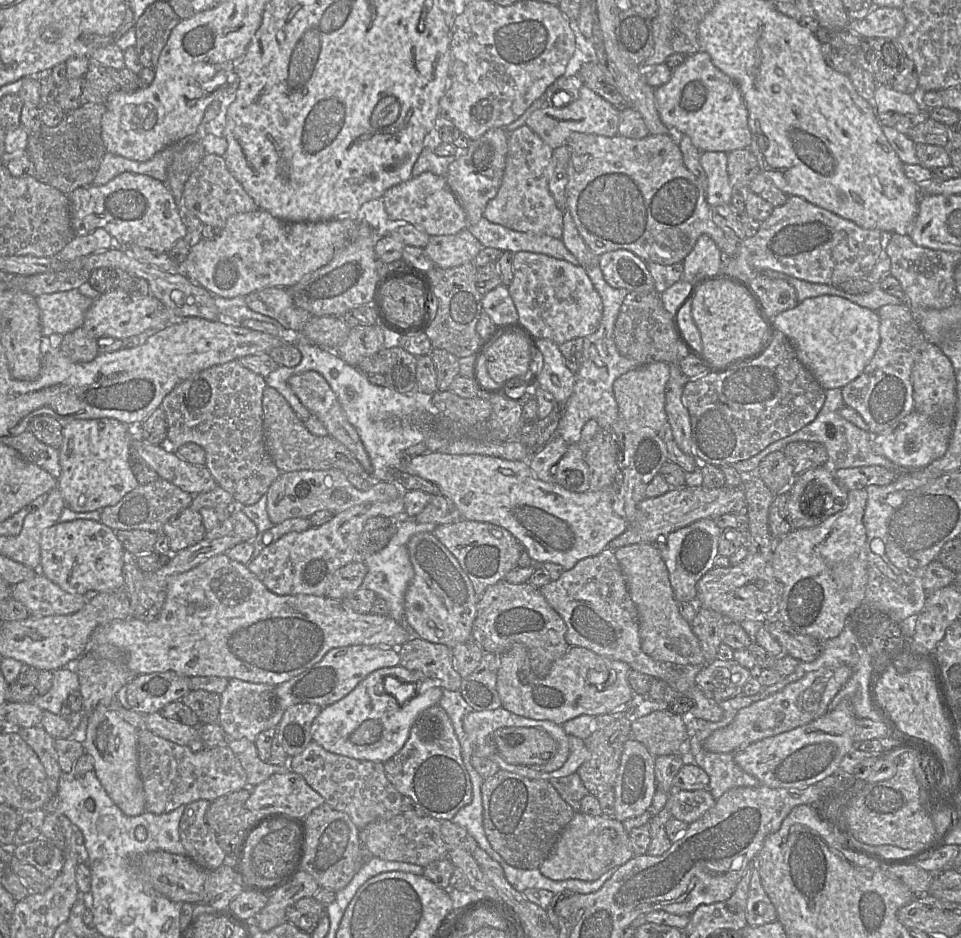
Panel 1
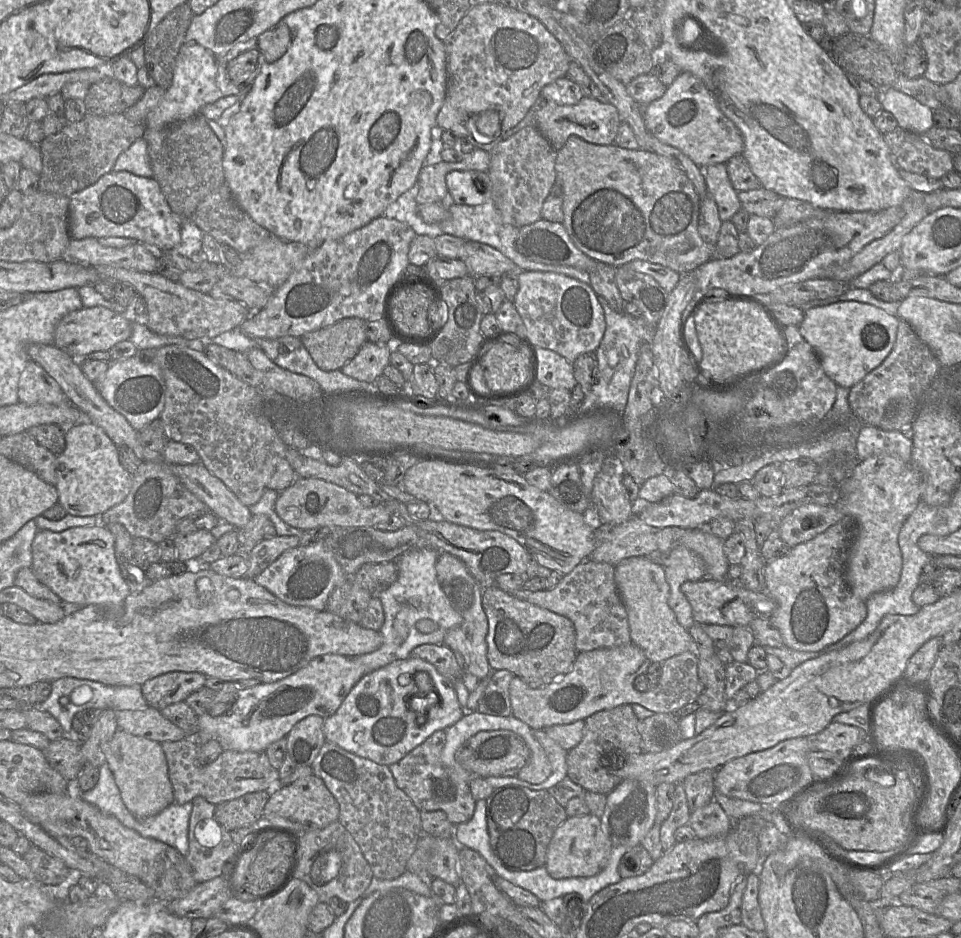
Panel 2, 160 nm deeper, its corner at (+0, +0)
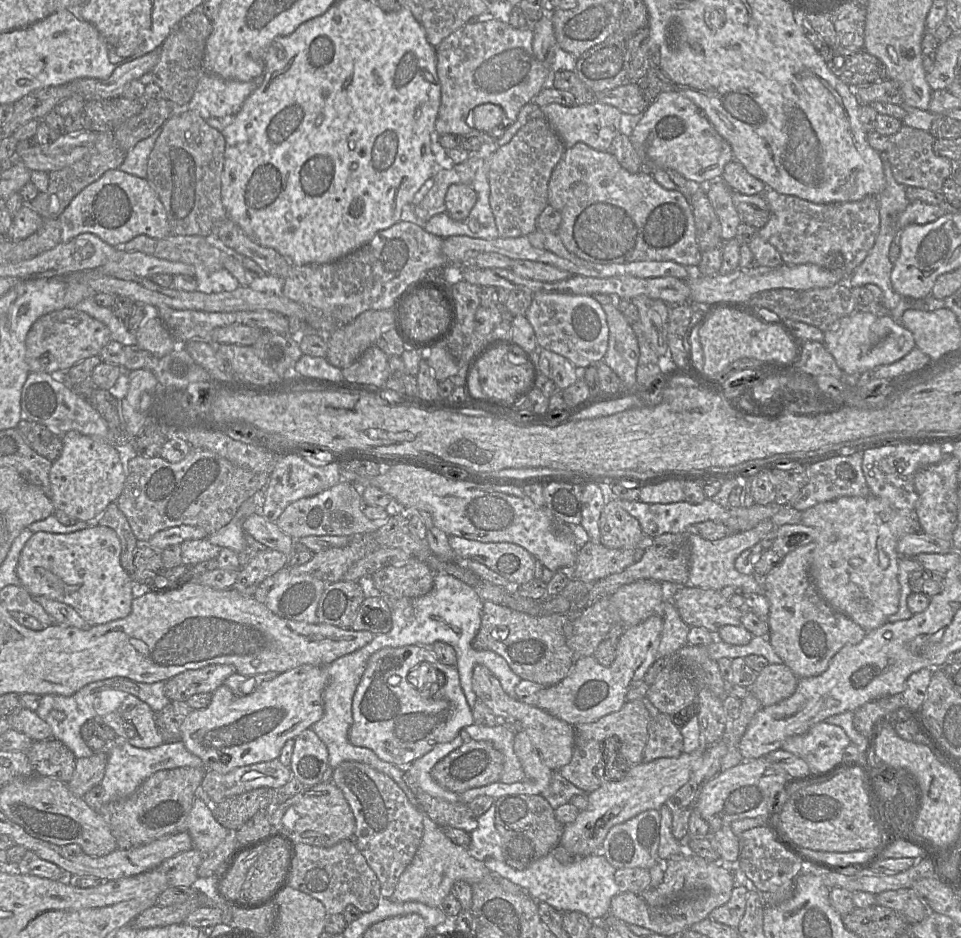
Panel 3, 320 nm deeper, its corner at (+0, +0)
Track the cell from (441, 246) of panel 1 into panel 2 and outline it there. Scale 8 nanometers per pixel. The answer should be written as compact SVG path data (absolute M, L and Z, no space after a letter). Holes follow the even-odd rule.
M474 241L467 242L466 258L463 260L463 262L466 264L466 267L468 269L468 274L473 278L483 275L492 276L492 277L501 277L505 273L520 273L521 271L526 271L526 270L521 270L512 260L504 256L500 251L496 250L495 248Z

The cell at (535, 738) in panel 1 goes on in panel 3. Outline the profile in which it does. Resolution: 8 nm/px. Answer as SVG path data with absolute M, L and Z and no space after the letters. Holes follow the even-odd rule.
M470 740L441 759L433 767L431 776L444 789L464 792L500 781L503 767L503 754L490 742Z

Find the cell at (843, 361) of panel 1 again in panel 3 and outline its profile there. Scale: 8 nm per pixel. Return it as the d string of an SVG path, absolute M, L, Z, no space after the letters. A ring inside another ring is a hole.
M857 310L841 319L837 328L825 331L823 344L845 374L862 374L875 367L892 364L903 358L916 347L913 334L903 325L897 324L891 316L877 315L862 310Z

